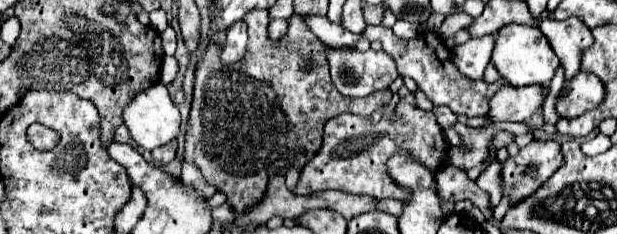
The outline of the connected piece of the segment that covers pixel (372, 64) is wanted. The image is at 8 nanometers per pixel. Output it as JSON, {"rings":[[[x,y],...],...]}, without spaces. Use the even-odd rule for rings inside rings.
{"rings":[[[328,47],[326,51],[328,65],[330,65],[330,77],[334,87],[344,95],[344,97],[368,97],[374,91],[388,89],[388,85],[398,77],[396,63],[386,55],[384,51],[358,51],[356,47]]]}

